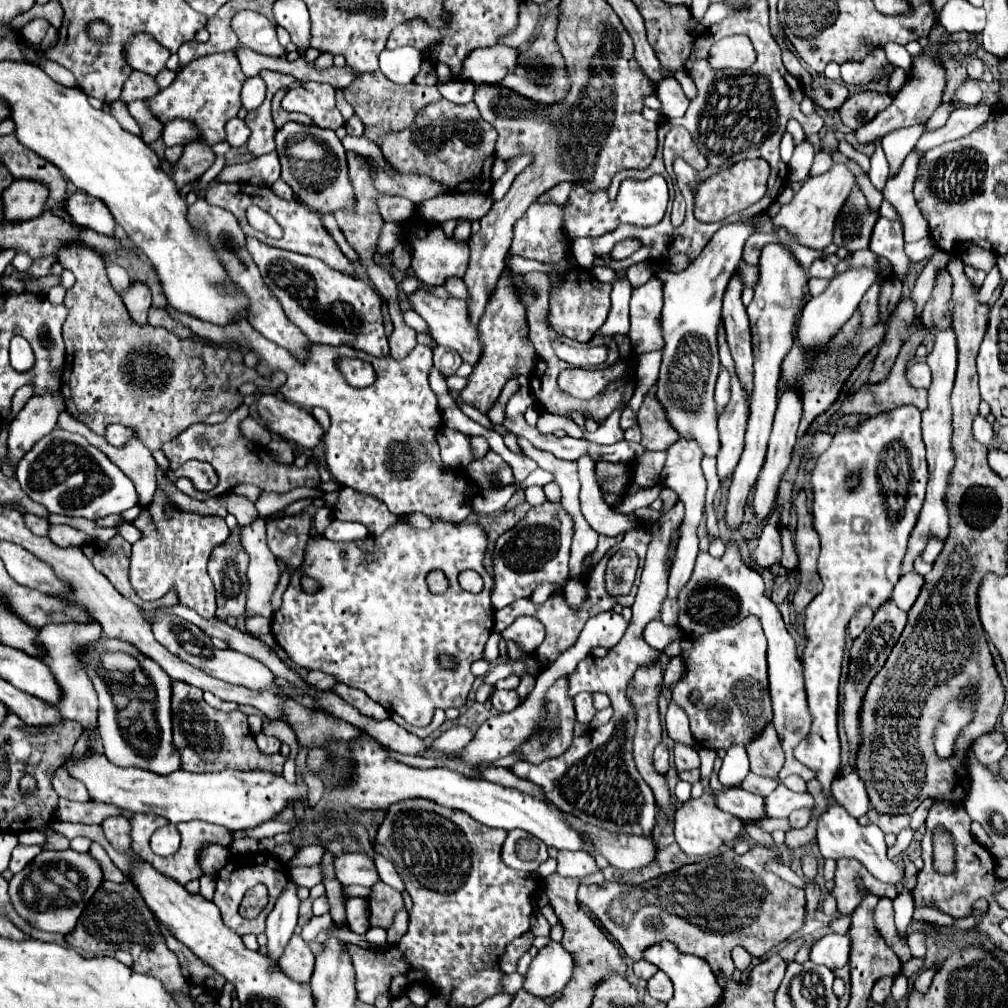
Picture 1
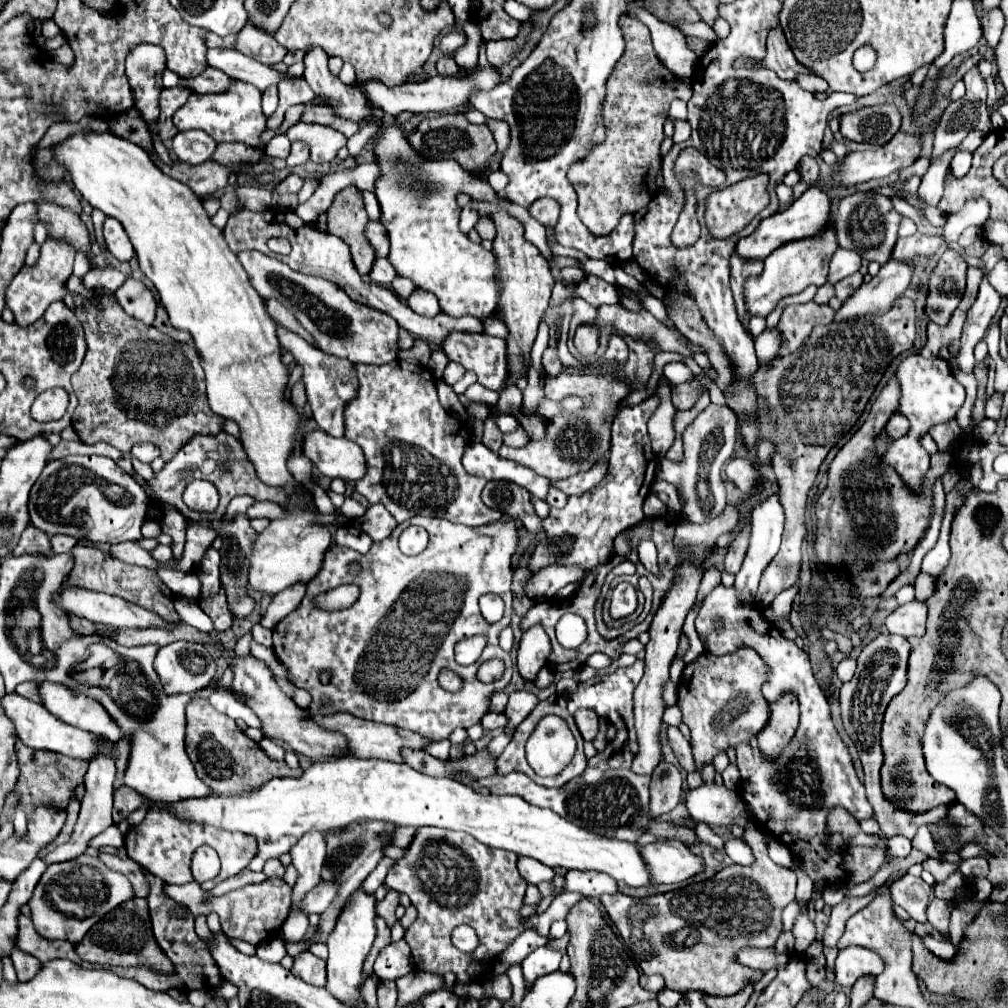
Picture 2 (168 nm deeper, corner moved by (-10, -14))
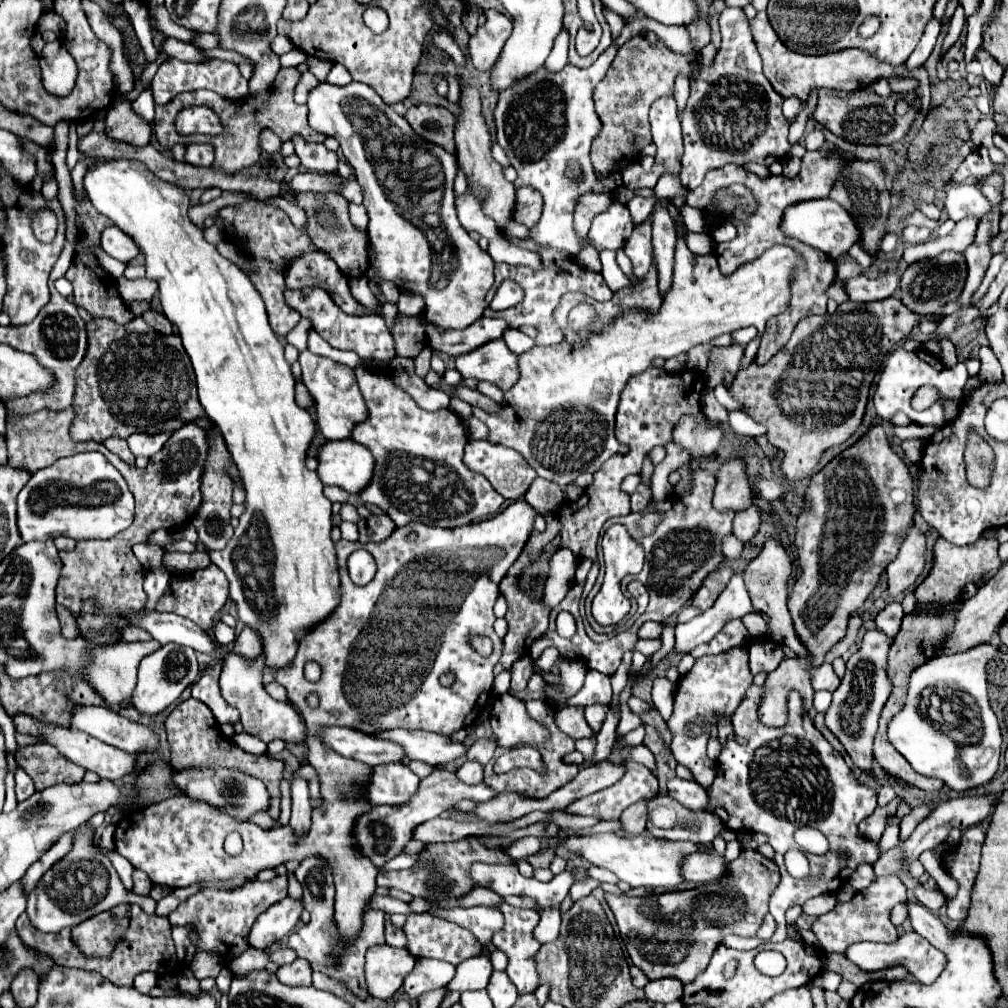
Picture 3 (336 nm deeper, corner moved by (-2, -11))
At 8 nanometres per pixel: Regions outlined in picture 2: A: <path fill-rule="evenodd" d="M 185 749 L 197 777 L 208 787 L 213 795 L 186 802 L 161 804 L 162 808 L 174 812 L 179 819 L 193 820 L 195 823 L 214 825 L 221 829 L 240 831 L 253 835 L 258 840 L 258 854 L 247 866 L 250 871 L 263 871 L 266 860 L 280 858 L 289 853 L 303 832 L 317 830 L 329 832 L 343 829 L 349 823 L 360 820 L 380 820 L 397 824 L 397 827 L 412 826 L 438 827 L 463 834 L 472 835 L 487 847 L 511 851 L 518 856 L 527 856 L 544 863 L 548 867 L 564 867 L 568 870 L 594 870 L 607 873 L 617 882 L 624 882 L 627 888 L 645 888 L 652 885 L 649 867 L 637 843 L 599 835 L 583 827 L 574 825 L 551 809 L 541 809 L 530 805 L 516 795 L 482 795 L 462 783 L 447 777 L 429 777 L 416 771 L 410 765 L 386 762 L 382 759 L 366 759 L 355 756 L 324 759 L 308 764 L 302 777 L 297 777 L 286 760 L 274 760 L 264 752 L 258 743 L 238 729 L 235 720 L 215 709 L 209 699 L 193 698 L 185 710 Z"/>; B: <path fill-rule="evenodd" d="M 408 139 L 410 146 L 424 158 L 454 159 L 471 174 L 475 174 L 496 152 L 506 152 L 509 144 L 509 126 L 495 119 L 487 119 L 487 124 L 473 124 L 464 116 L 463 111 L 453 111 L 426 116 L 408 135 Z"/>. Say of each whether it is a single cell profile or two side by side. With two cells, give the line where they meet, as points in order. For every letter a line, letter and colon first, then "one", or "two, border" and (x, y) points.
A: two, border (294, 774), (271, 778), (257, 789), (246, 791), (242, 794), (213, 794)
B: two, border (487, 124), (495, 140), (497, 151)

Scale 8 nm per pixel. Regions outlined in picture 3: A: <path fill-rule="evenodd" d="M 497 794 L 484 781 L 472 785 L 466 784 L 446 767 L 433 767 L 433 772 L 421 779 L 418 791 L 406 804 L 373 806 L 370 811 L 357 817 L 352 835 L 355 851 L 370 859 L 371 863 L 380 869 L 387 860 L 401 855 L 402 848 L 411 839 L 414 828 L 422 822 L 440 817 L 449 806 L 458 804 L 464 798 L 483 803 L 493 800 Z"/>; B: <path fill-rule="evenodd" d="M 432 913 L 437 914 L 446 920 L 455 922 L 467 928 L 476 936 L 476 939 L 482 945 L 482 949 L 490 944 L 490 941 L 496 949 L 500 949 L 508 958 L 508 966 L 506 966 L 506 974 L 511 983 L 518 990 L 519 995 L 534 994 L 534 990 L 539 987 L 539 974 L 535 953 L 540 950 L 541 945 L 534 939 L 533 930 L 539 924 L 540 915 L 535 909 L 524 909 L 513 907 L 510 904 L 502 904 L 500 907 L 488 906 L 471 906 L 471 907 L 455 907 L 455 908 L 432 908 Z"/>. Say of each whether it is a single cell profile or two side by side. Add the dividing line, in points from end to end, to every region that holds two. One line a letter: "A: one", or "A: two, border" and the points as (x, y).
A: one
B: two, border (499, 907), (504, 917), (504, 922), (501, 929), (491, 938), (491, 941)

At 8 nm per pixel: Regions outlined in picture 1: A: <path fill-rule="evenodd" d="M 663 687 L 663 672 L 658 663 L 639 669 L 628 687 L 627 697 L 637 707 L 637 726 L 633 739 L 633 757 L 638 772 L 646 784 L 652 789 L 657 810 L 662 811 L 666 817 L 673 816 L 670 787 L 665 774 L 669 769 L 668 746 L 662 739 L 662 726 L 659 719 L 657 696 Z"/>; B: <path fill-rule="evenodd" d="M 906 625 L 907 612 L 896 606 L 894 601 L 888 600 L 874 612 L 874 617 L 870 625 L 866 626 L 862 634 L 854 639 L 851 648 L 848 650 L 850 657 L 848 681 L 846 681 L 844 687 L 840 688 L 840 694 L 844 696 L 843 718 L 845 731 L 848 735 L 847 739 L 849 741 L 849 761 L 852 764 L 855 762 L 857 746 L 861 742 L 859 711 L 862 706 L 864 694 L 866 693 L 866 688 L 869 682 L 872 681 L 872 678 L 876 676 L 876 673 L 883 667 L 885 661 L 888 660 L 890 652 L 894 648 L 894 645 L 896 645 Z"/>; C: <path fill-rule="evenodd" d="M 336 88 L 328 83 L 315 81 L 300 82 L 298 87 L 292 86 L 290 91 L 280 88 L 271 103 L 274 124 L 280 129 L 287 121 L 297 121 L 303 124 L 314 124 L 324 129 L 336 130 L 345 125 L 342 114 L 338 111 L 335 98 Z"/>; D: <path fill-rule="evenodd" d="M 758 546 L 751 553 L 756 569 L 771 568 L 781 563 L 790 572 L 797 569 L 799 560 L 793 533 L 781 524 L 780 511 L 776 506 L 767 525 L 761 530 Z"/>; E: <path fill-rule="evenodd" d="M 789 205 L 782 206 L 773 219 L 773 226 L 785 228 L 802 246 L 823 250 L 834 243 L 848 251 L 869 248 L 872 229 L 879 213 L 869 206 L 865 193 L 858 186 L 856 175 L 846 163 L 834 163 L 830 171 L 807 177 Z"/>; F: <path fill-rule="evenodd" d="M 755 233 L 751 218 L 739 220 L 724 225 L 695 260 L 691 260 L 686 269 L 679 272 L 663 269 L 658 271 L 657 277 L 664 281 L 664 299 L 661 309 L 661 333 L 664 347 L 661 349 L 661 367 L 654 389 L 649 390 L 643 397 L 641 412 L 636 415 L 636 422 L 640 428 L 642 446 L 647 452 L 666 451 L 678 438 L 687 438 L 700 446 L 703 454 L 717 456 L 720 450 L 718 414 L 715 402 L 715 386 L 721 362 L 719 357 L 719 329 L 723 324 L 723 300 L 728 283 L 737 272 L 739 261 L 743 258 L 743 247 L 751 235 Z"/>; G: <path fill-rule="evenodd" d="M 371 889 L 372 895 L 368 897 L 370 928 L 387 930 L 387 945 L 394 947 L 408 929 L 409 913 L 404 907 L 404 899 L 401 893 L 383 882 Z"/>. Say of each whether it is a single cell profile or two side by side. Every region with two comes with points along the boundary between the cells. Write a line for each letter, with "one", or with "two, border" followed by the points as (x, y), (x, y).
A: two, border (660, 739), (653, 748), (652, 761), (653, 766), (664, 774)
B: one
C: two, border (286, 91), (280, 104), (286, 110), (304, 112), (311, 119), (312, 123)
D: two, border (780, 523), (778, 531), (782, 549), (781, 562)
E: two, border (856, 188), (849, 194), (838, 213), (832, 229), (833, 242)
F: two, border (654, 388), (656, 400), (663, 409), (667, 423), (679, 437)
G: two, border (404, 909), (396, 915), (387, 930)

